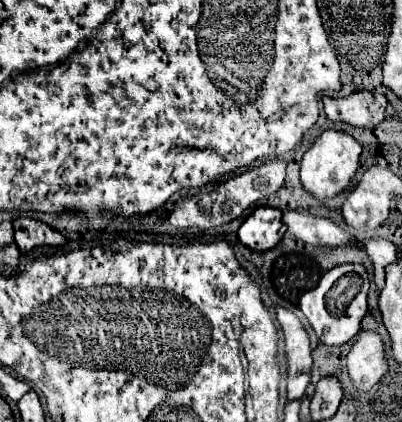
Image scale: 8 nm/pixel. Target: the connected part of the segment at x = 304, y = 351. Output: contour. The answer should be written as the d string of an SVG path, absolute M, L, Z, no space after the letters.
M276 308L278 324L284 332L288 360L288 400L300 400L310 382L310 340L300 320L286 308Z

